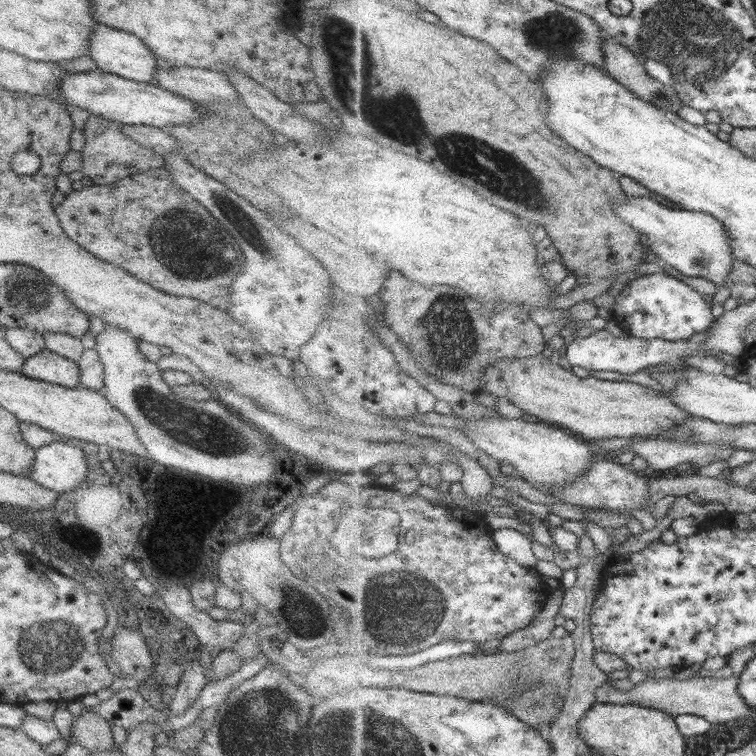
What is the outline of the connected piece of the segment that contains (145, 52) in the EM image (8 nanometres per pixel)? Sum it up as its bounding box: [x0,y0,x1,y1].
[86,23,158,82]

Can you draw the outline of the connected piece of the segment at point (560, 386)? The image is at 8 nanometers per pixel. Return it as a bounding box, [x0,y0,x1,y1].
[479,355,692,443]

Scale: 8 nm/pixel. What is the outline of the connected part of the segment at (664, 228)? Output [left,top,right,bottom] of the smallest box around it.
[614,197,733,287]

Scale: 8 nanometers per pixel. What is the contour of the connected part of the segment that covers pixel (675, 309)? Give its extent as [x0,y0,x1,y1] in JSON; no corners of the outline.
[611,272,716,342]

